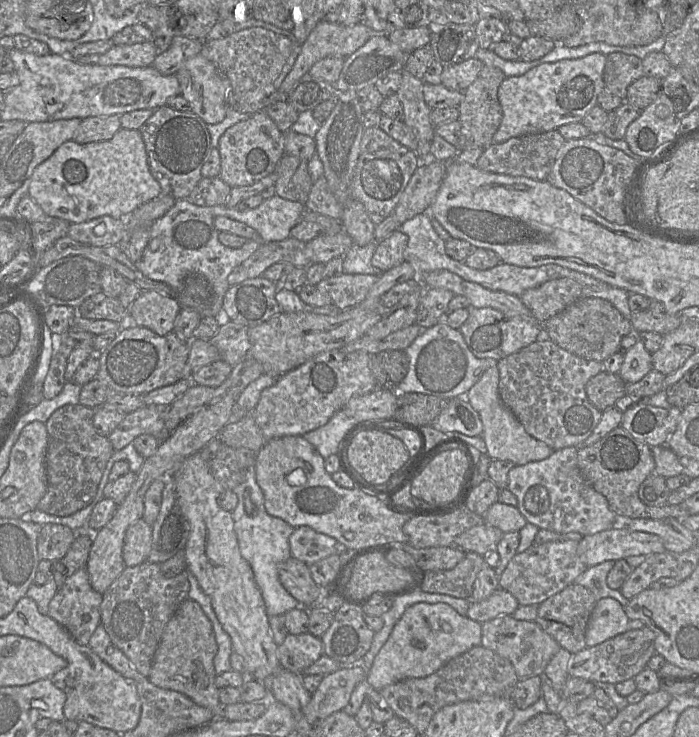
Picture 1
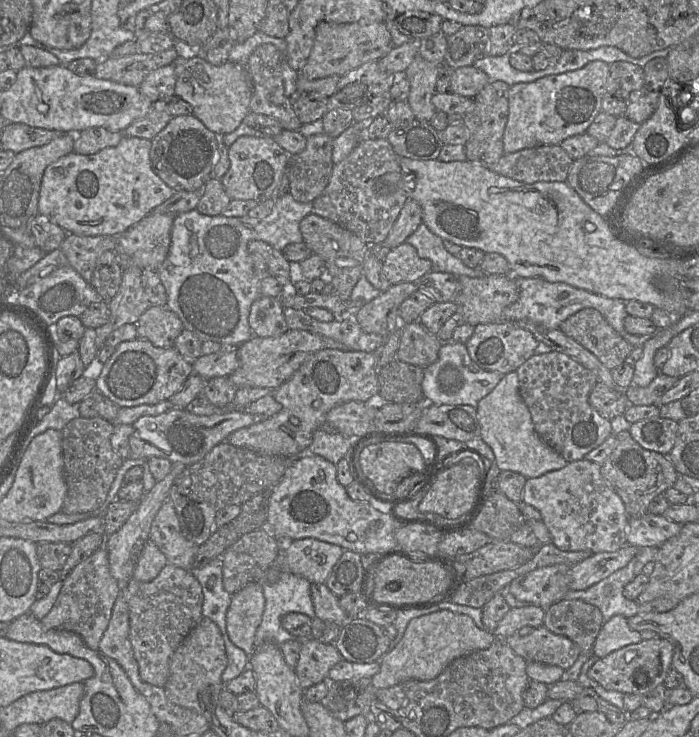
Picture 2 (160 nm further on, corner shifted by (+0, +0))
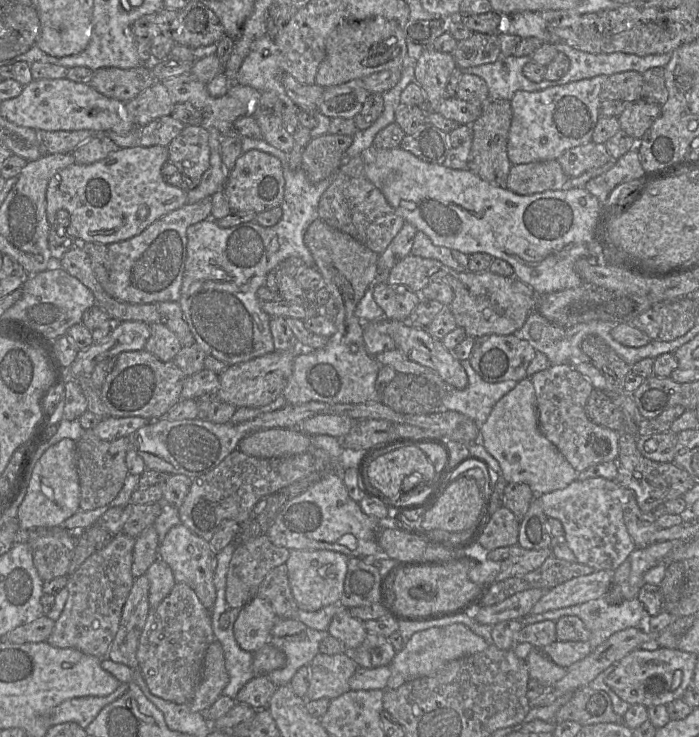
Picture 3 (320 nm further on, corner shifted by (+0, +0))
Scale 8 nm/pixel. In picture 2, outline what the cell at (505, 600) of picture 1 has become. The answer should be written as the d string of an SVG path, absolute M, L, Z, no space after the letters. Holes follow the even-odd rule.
M527 605L510 608L493 631L496 639L506 639L524 626L538 628L543 626L545 609Z

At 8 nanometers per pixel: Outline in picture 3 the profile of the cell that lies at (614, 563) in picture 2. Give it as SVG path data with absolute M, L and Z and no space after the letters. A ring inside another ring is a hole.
M596 570L572 578L547 591L532 607L530 614L541 614L605 597L613 577L613 570Z

